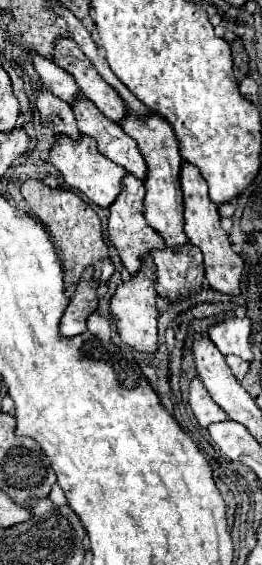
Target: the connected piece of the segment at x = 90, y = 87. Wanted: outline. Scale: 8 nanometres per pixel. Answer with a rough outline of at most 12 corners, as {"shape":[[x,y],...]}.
{"shape":[[75,40],[55,42],[55,64],[107,120],[121,124],[129,108],[99,76]]}

